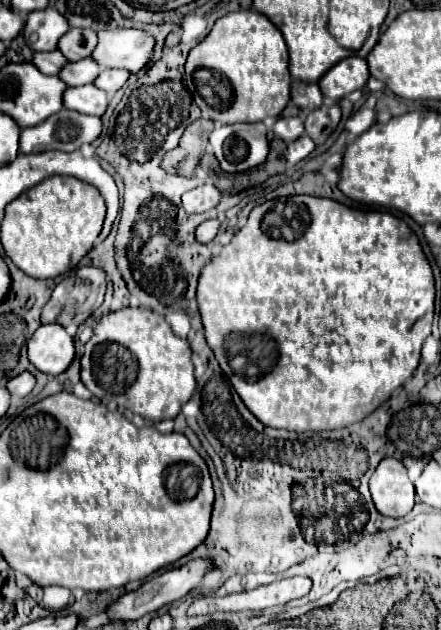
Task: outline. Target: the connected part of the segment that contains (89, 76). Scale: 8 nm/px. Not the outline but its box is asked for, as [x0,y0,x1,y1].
[59,57,99,87]

